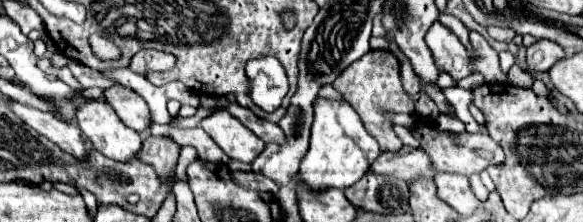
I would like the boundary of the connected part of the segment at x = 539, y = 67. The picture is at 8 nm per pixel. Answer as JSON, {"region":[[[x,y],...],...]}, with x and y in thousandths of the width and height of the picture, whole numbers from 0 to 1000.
{"region":[[[923,176],[902,221],[902,302],[906,320],[940,320],[957,257],[967,257],[967,230],[957,194],[943,176]]]}

